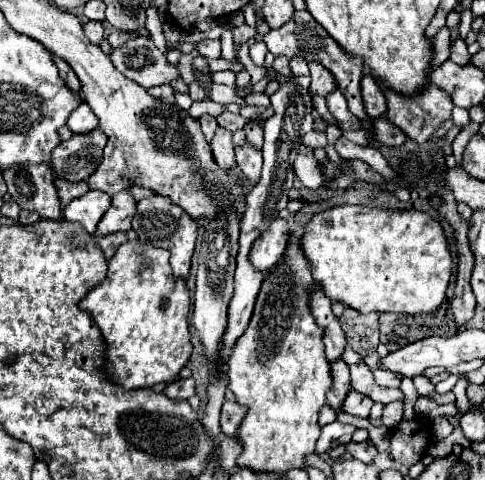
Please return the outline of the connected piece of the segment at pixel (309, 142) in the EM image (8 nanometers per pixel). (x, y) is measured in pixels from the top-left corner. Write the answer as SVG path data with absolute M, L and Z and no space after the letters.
M314 130L302 137L302 144L310 147L312 149L315 148L324 148L326 145L326 137L325 132Z

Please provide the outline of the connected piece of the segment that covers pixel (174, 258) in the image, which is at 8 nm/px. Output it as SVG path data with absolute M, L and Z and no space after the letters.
M162 195L146 197L146 199L136 203L136 215L132 219L132 229L138 233L140 241L152 243L156 247L164 247L172 253L170 265L174 269L174 277L182 277L182 279L188 277L190 259L192 259L192 253L194 253L196 237L198 237L198 233L196 233L198 223L192 221L192 217L184 209L180 209L168 197L162 197Z

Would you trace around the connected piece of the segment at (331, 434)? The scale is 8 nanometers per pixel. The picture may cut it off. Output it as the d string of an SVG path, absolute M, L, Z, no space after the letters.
M338 421L326 425L326 427L322 429L322 435L320 435L318 443L316 443L316 453L330 451L330 445L332 445L334 441L338 441L338 439L350 439L354 431L356 431L354 425L344 425L344 423L338 423Z

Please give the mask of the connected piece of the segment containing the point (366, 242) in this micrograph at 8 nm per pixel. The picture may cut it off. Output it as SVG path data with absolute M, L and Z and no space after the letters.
M340 205L312 217L302 237L302 249L312 263L312 277L326 297L342 301L360 313L432 313L446 297L454 257L442 225L424 211L384 211L364 205Z

